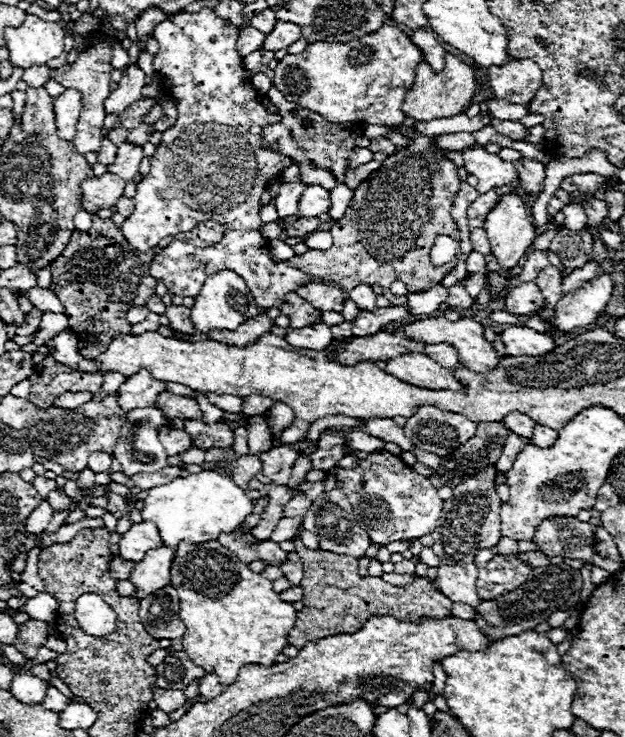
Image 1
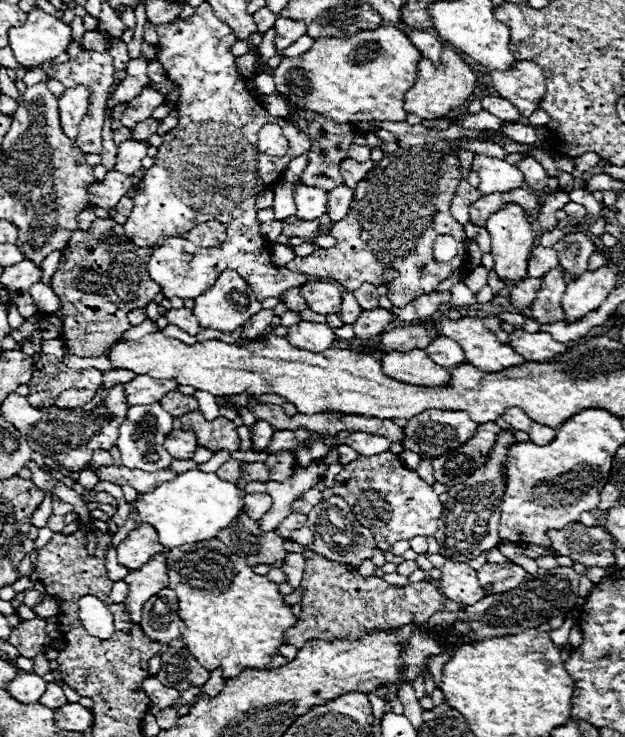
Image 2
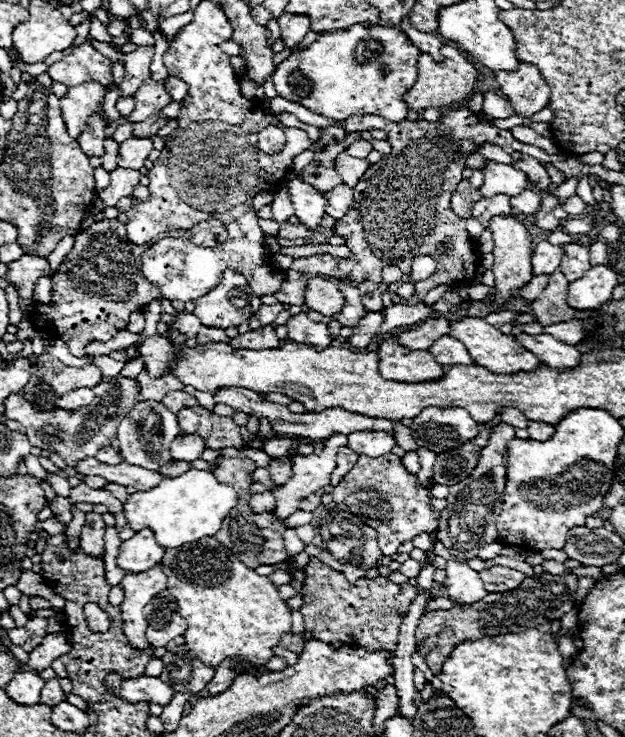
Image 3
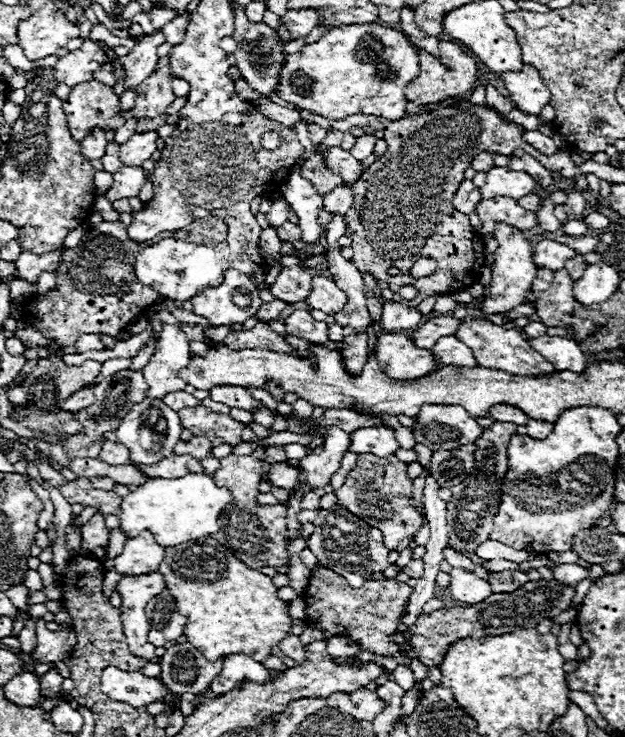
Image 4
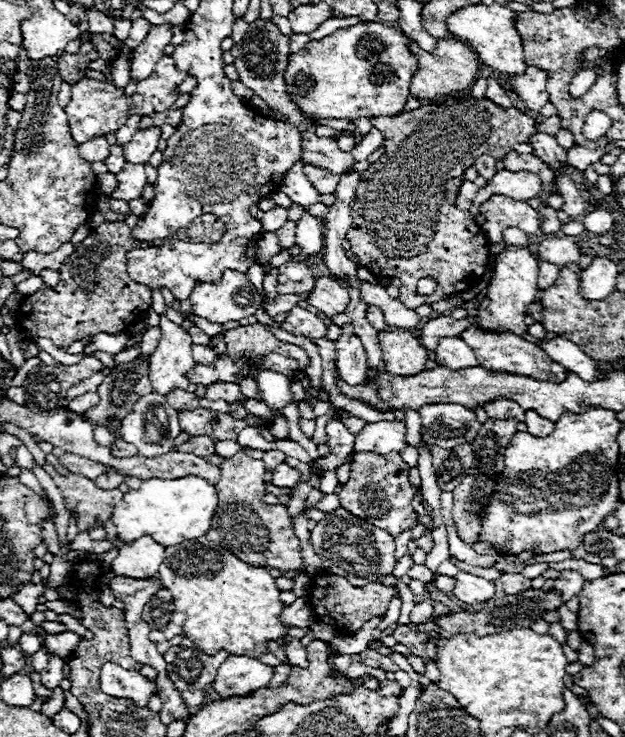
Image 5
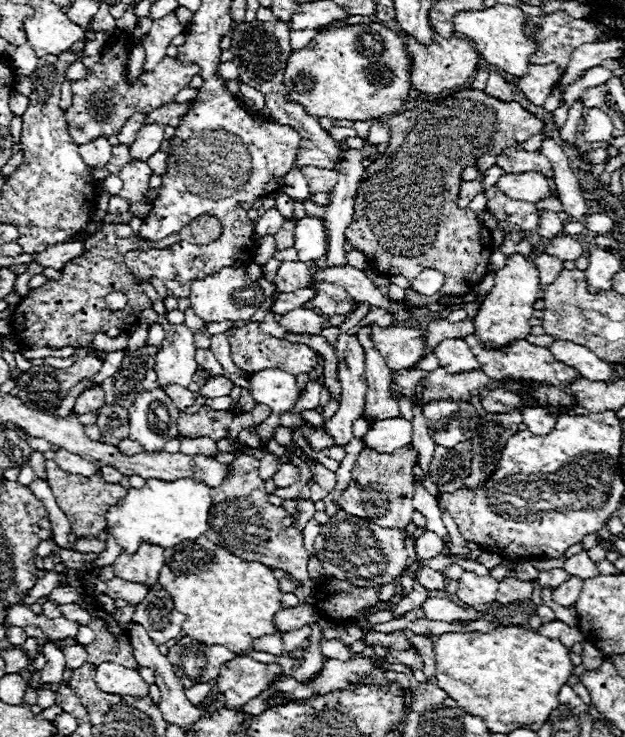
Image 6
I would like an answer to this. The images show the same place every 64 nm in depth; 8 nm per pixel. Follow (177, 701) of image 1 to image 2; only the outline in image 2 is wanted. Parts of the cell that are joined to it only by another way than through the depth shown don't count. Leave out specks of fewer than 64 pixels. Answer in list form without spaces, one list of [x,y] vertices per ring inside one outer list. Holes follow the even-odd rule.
[[[146,678],[146,680],[140,684],[140,690],[150,698],[152,704],[156,704],[156,706],[162,708],[162,710],[168,708],[168,706],[172,706],[172,704],[176,702],[178,694],[180,694],[180,692],[176,692],[174,688],[164,686],[164,684],[158,682],[156,678]]]

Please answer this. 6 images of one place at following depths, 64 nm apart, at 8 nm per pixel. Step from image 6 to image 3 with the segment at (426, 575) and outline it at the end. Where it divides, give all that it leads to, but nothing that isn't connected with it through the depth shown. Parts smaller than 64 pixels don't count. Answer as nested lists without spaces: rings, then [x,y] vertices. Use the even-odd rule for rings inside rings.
[[[408,558],[408,560],[400,566],[398,572],[402,572],[402,574],[408,576],[408,578],[416,578],[416,576],[420,574],[420,568],[422,568],[422,562],[418,562],[418,560],[414,560],[414,558]]]

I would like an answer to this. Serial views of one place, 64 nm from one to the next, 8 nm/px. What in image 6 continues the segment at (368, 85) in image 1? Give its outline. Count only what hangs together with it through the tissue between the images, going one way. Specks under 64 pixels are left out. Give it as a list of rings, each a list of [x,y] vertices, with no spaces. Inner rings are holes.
[[[370,22],[370,24],[356,24],[356,26],[342,26],[330,28],[318,34],[306,48],[294,50],[284,70],[284,84],[292,102],[304,106],[304,110],[312,116],[328,116],[336,120],[372,120],[384,118],[398,112],[406,98],[410,84],[410,56],[406,52],[402,36],[394,30],[386,28],[384,24]]]

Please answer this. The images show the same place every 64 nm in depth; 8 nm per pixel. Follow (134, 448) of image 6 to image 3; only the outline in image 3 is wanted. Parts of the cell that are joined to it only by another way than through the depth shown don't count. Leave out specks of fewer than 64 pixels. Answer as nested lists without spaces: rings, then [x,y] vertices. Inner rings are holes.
[[[112,446],[102,448],[94,458],[100,462],[106,462],[106,464],[120,464],[122,462],[122,454],[118,450],[114,450]]]

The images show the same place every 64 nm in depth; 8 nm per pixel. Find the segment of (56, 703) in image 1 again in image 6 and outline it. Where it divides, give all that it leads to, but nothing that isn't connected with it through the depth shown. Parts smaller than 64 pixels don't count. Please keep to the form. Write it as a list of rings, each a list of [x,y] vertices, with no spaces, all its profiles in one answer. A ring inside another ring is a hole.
[[[50,640],[44,644],[42,652],[44,652],[44,658],[46,658],[46,666],[44,666],[44,670],[40,670],[42,682],[48,682],[48,684],[62,682],[64,652],[54,642],[50,642]]]

